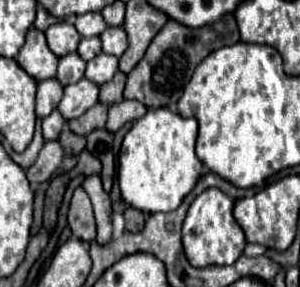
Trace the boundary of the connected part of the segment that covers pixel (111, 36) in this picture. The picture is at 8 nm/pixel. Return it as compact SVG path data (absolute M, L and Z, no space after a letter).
M110 26L106 28L102 34L100 34L100 40L102 40L102 52L106 54L112 54L112 56L122 56L124 50L128 48L128 38L126 38L126 32L124 28L120 26Z

